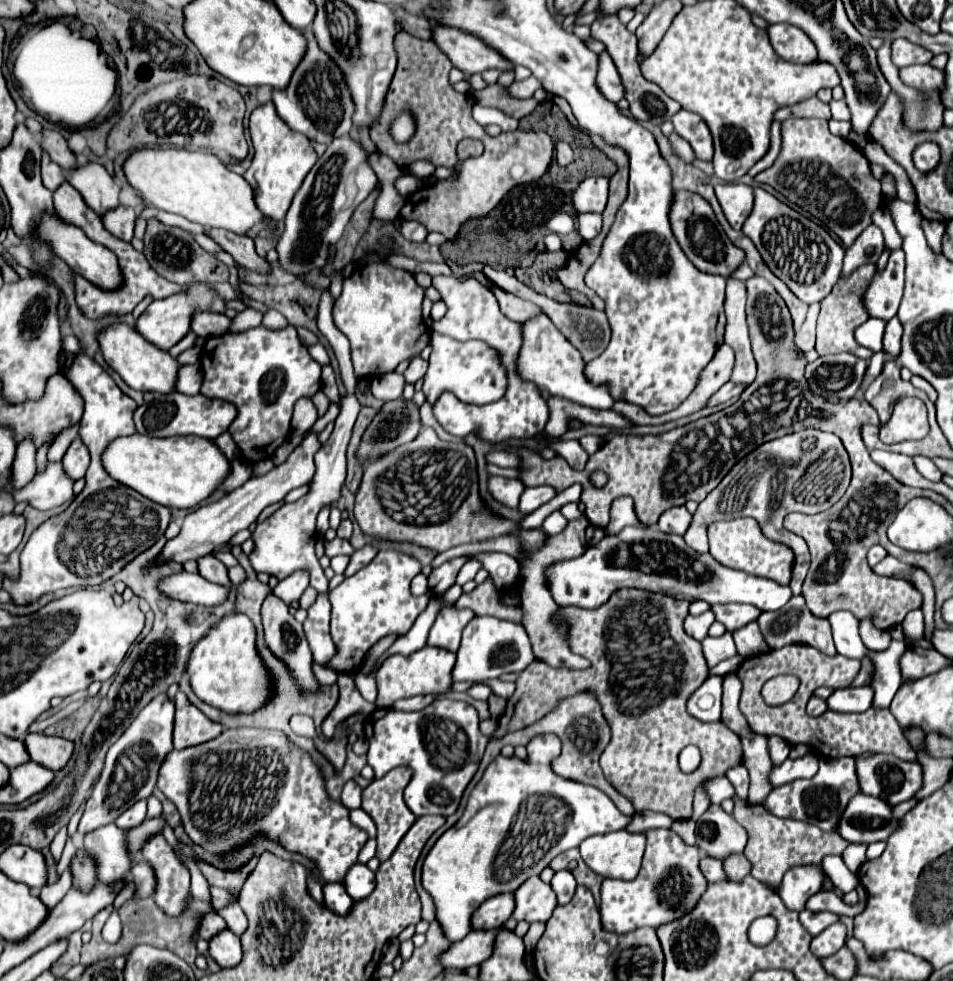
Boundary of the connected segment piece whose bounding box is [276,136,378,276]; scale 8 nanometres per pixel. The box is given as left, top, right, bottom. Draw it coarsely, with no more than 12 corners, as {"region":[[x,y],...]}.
{"region":[[348,136],[318,158],[276,248],[296,276],[326,264],[378,178]]}

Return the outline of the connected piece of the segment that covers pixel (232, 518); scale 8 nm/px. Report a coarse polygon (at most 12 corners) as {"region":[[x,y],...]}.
{"region":[[304,436],[286,462],[188,514],[156,556],[212,554],[258,514],[312,482],[320,450]]}

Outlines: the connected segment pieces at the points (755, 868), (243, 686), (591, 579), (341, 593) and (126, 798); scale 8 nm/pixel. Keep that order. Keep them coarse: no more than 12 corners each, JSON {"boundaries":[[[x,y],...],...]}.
{"boundaries":[[[734,796],[752,876],[778,888],[848,842]],[[228,614],[194,646],[194,694],[254,714],[260,654],[246,614]],[[626,528],[546,574],[556,604],[622,588],[778,610],[788,586]],[[382,550],[328,596],[336,672],[406,634],[428,596],[420,564]],[[152,698],[108,750],[78,834],[112,824],[156,786],[174,702]]]}

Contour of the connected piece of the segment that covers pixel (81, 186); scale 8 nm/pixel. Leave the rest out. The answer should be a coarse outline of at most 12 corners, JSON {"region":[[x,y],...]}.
{"region":[[100,164],[78,166],[66,178],[104,216],[120,206],[120,188]]}

